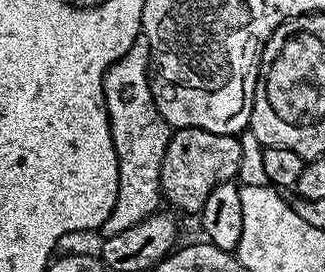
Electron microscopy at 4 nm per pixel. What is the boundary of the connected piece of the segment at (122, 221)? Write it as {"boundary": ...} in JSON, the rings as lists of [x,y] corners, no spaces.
{"boundary":[[[144,35],[137,37],[135,43],[131,43],[131,51],[127,51],[127,55],[123,55],[123,59],[119,59],[111,68],[105,72],[105,80],[103,82],[103,88],[105,91],[105,106],[109,112],[109,126],[111,127],[111,139],[113,140],[113,146],[115,147],[115,155],[117,156],[117,162],[119,163],[119,191],[117,192],[117,198],[115,199],[115,207],[111,211],[111,215],[107,219],[107,223],[103,223],[100,227],[100,232],[105,237],[111,235],[119,235],[119,231],[127,231],[127,227],[135,227],[135,223],[142,221],[144,217],[149,217],[153,213],[158,212],[159,206],[162,204],[163,198],[161,196],[161,168],[163,167],[163,155],[167,151],[167,143],[171,136],[171,127],[163,119],[163,115],[157,110],[157,104],[153,98],[153,92],[149,86],[151,80],[151,58],[149,55],[149,40]]]}

